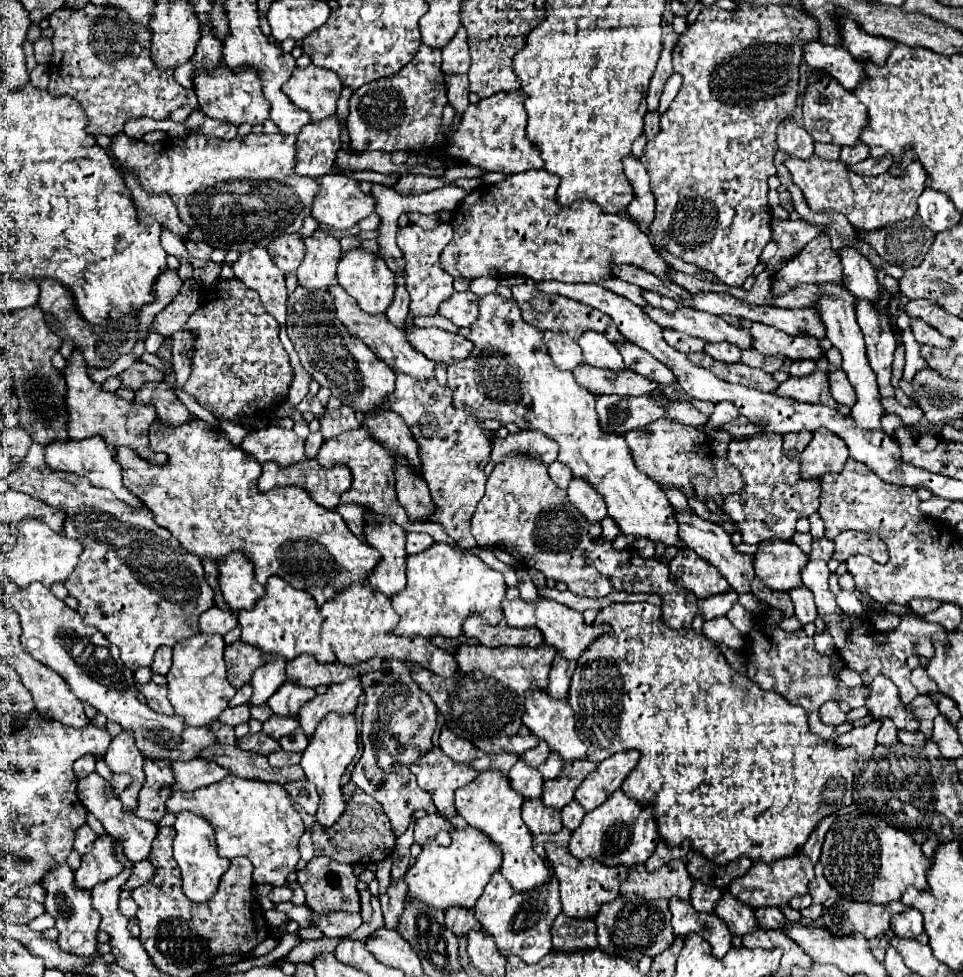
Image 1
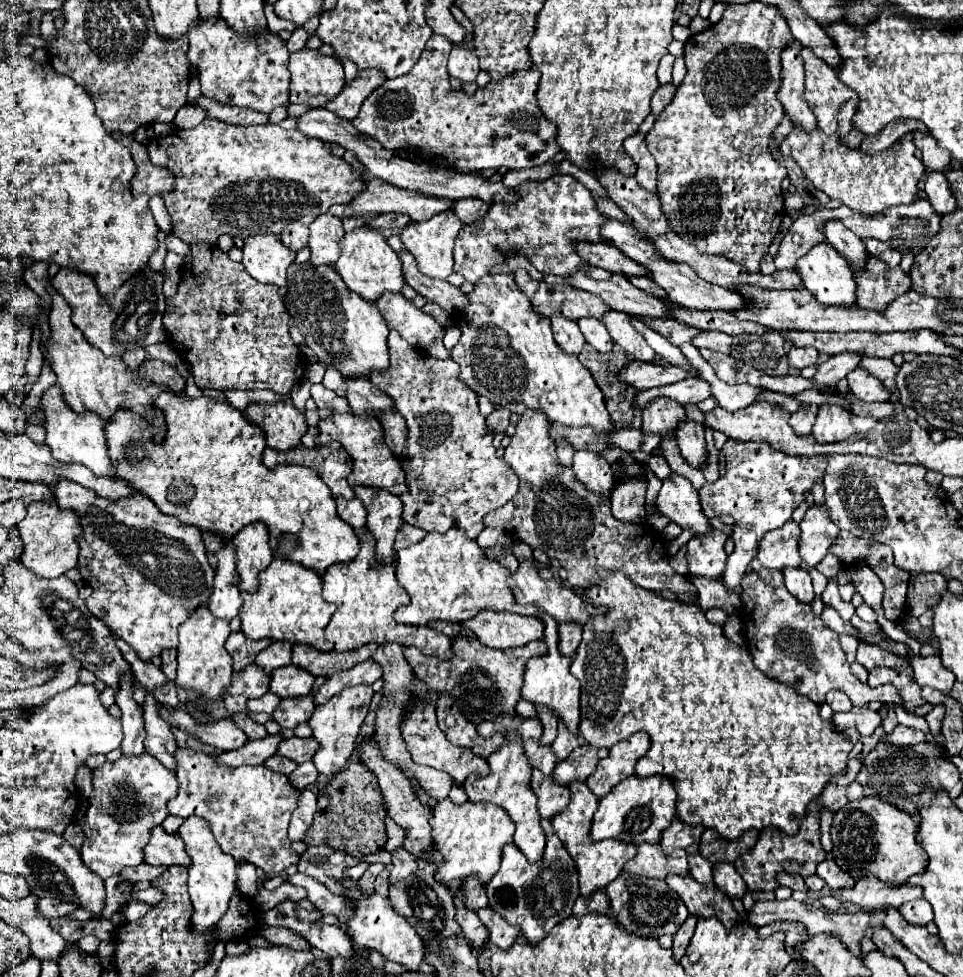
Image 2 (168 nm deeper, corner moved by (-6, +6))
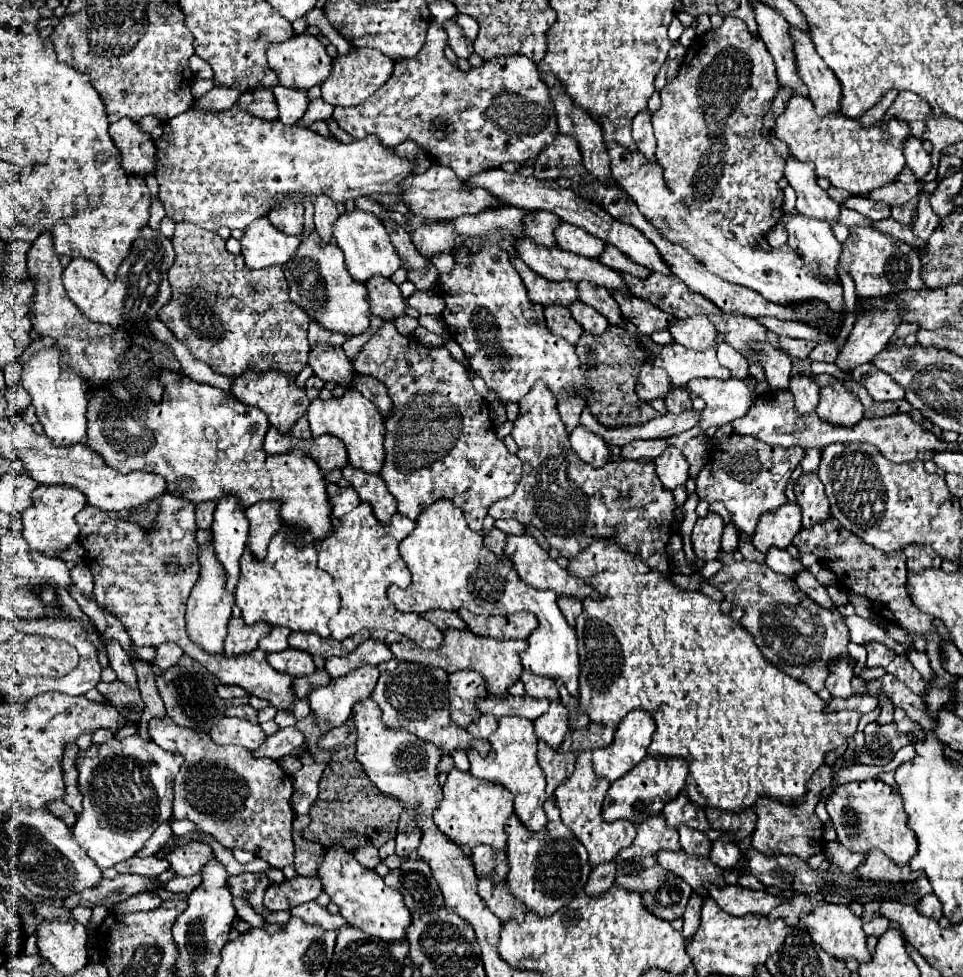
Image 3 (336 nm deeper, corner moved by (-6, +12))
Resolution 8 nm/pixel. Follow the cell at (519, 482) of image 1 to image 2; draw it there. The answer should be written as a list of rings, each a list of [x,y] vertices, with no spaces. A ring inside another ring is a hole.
[[[526,410],[522,414],[512,442],[504,452],[504,460],[516,470],[520,490],[500,510],[488,512],[484,526],[506,530],[512,538],[530,548],[540,548],[548,558],[558,560],[566,568],[572,588],[598,582],[598,570],[622,570],[634,584],[646,590],[672,590],[682,602],[698,600],[694,584],[672,570],[662,534],[650,524],[616,520],[610,512],[610,498],[586,490],[574,476],[574,470],[558,460],[556,444],[550,436],[550,422],[542,410]]]

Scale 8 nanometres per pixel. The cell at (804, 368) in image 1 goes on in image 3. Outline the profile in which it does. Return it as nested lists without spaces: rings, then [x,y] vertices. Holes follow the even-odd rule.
[[[786,336],[780,338],[780,348],[784,352],[788,352],[792,358],[800,358],[800,360],[808,358],[808,354],[812,352],[814,346],[816,344],[810,340],[794,340],[794,338],[786,338]]]

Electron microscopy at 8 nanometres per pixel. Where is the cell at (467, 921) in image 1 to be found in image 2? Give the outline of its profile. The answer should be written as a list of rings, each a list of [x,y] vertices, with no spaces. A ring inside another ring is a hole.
[[[466,878],[464,886],[462,886],[462,894],[464,894],[464,902],[470,910],[480,910],[484,906],[488,906],[488,898],[486,898],[486,886],[476,878]]]

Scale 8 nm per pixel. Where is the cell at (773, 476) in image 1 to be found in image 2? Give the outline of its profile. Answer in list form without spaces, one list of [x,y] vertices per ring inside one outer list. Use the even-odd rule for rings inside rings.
[[[726,440],[724,448],[724,474],[712,484],[704,484],[698,490],[700,506],[708,518],[728,514],[736,520],[736,528],[732,532],[734,552],[728,556],[728,564],[724,570],[724,586],[734,590],[746,566],[756,556],[760,538],[774,528],[784,526],[792,518],[792,512],[804,502],[804,492],[812,488],[814,482],[820,482],[826,470],[826,456],[788,456],[780,450],[764,442],[736,442]]]

